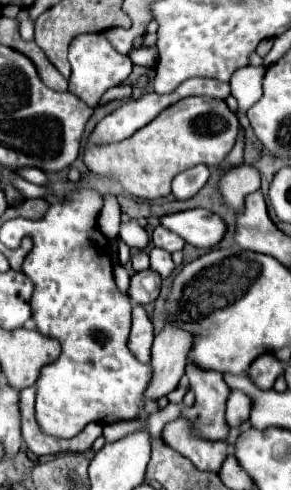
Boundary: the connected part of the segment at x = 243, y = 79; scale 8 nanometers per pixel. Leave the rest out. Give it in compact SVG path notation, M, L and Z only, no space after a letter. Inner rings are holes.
M243 67L231 75L231 95L237 99L239 107L247 111L261 97L261 79L265 75L263 67Z

